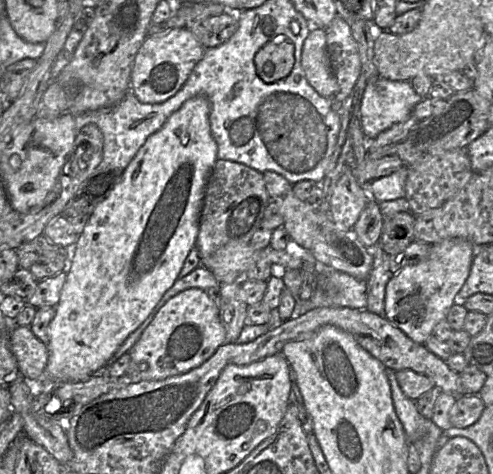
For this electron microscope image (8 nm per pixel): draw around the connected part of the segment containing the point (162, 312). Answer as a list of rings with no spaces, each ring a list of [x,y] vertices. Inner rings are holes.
[[[189,288],[170,298],[156,313],[137,342],[128,351],[131,383],[162,380],[200,366],[226,342],[218,306],[206,291]]]

